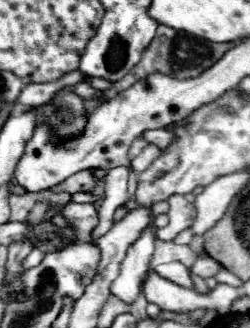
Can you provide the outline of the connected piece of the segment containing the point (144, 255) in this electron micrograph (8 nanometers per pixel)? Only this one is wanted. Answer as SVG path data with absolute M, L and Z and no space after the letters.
M152 224L146 226L136 242L128 248L128 254L122 262L120 276L112 282L112 294L118 296L120 300L132 304L142 288L142 278L146 278L150 270L150 260L154 254L154 234L152 234Z

